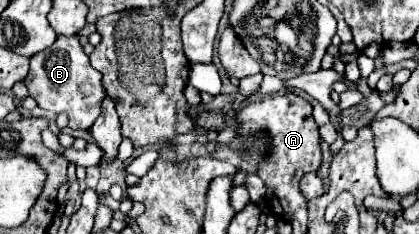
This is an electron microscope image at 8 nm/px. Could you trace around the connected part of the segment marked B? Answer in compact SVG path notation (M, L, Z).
M58 36L58 40L44 52L30 58L30 72L24 80L30 96L36 100L38 108L52 114L64 112L70 118L70 128L88 130L100 116L100 104L106 98L102 86L102 74L90 66L78 36Z

